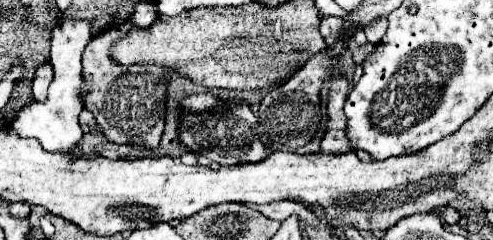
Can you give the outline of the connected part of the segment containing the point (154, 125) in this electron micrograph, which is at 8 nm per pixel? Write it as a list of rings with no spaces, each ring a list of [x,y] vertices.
[[[123,22],[117,28],[111,28],[99,36],[95,36],[83,54],[83,72],[85,72],[85,84],[87,84],[87,96],[85,96],[85,108],[93,112],[99,130],[115,144],[131,144],[131,146],[143,146],[143,148],[157,148],[161,134],[163,134],[163,126],[165,126],[165,112],[167,112],[167,80],[171,78],[173,70],[169,66],[161,66],[161,64],[131,64],[131,66],[123,66],[123,64],[115,64],[113,58],[109,56],[109,50],[113,48],[115,42],[119,42],[123,36],[127,36],[133,28],[133,24]]]

